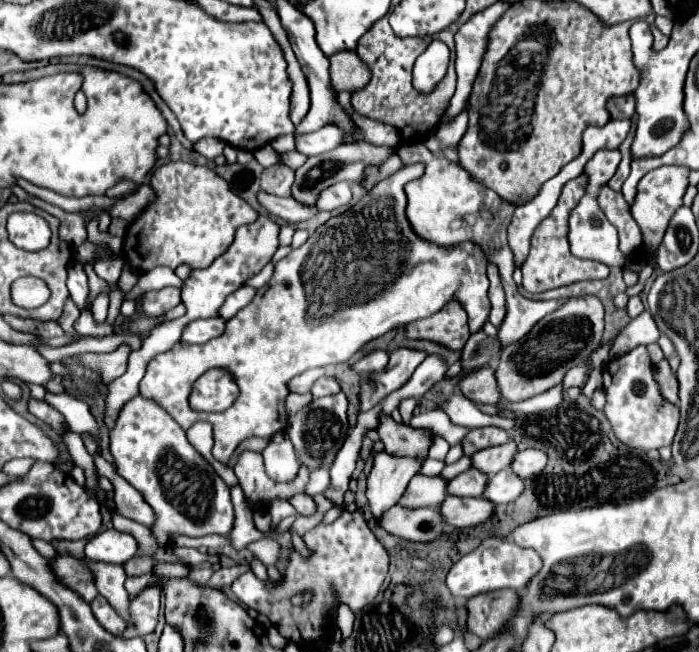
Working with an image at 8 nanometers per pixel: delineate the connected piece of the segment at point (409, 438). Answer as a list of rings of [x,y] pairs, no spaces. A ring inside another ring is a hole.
[[[380,417],[378,435],[384,441],[384,447],[390,455],[416,455],[418,459],[428,459],[428,427],[414,431],[404,423],[396,423],[392,417]]]

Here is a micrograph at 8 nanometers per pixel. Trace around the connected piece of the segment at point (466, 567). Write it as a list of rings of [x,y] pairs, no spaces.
[[[490,537],[490,539],[482,541],[472,553],[464,555],[448,571],[446,585],[454,597],[464,597],[464,599],[476,597],[476,595],[486,593],[486,591],[504,589],[504,587],[510,587],[510,589],[520,593],[528,587],[532,575],[536,575],[536,571],[540,571],[540,567],[542,567],[542,563],[540,563],[540,555],[536,555],[536,551],[518,547],[516,543],[506,541],[506,539]]]

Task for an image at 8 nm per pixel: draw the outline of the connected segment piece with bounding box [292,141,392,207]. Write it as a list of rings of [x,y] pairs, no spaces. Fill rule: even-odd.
[[[360,141],[360,143],[340,145],[328,153],[316,155],[316,157],[308,157],[308,161],[296,169],[296,179],[292,183],[292,197],[298,203],[304,203],[308,207],[316,207],[316,197],[318,197],[320,189],[330,187],[332,183],[338,183],[338,181],[360,181],[366,165],[372,165],[372,163],[380,165],[390,153],[392,153],[390,147],[376,147],[376,145],[370,145],[366,141]]]

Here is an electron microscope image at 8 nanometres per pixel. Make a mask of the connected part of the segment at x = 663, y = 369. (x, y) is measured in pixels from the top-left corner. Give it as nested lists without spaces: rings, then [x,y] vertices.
[[[662,359],[662,361],[656,365],[654,377],[656,377],[656,381],[660,383],[664,397],[666,397],[668,401],[672,401],[674,405],[678,405],[678,401],[680,401],[680,399],[678,399],[678,379],[676,379],[676,373],[670,369],[670,365],[668,365],[666,359]]]

